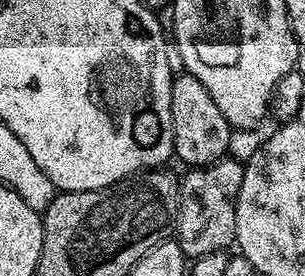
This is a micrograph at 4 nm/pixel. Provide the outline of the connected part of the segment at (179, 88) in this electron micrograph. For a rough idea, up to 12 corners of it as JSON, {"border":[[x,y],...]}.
{"border":[[187,74],[172,77],[175,159],[205,168],[229,155],[234,129]]}

